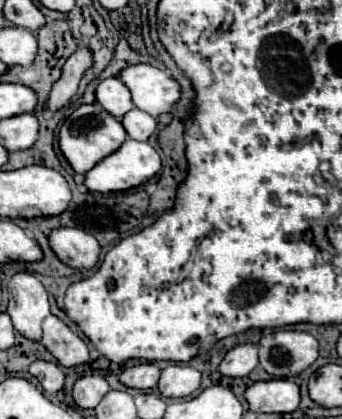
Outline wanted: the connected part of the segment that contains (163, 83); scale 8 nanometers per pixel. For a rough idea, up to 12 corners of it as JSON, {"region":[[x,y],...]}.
{"region":[[136,64],[120,72],[136,108],[160,116],[180,100],[168,72]]}

